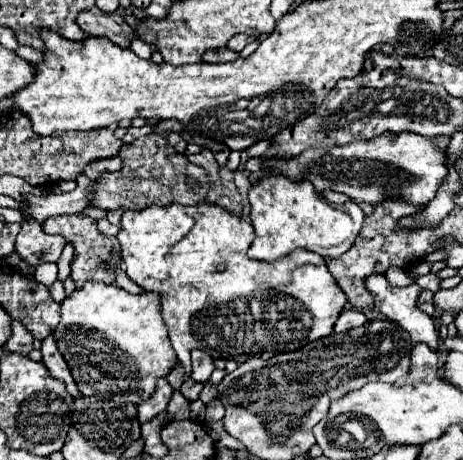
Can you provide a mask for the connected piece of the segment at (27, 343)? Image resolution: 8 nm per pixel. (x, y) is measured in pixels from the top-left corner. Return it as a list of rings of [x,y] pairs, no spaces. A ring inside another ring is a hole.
[[[13,321],[11,323],[11,331],[13,331],[13,335],[5,343],[5,349],[11,351],[11,353],[29,355],[33,351],[33,335],[23,327],[21,321]]]

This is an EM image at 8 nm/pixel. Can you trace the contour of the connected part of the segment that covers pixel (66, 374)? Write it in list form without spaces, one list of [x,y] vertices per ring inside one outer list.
[[[49,335],[49,337],[43,339],[43,343],[41,343],[41,353],[43,353],[43,363],[45,363],[45,367],[51,371],[51,375],[53,375],[55,379],[59,379],[59,381],[65,383],[67,393],[69,393],[71,397],[75,397],[75,399],[81,397],[81,393],[79,393],[79,389],[77,389],[77,383],[73,381],[71,371],[69,371],[69,367],[67,367],[67,363],[65,363],[63,355],[57,351],[57,345],[55,345],[53,335]]]

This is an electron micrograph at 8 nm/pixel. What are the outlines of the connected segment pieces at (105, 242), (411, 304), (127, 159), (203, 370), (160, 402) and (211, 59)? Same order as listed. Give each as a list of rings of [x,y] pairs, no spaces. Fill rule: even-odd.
[[[59,215],[59,217],[49,217],[45,223],[43,223],[43,229],[47,233],[59,233],[63,235],[69,243],[73,243],[75,247],[75,261],[71,265],[71,277],[75,281],[75,287],[81,287],[85,281],[93,279],[93,281],[103,281],[103,283],[113,283],[115,281],[115,275],[111,271],[105,271],[105,269],[99,269],[99,263],[109,259],[109,251],[111,249],[117,249],[119,251],[119,243],[115,237],[107,237],[103,233],[99,233],[97,225],[93,219],[89,217],[79,217],[79,215]]]
[[[373,273],[365,279],[367,291],[373,295],[375,309],[389,321],[403,327],[413,343],[427,343],[437,349],[437,331],[433,319],[417,307],[417,301],[409,301],[407,287],[389,285],[383,273]]]
[[[149,133],[133,143],[121,147],[123,169],[115,173],[103,173],[93,185],[87,189],[91,195],[89,203],[99,209],[147,209],[151,205],[197,205],[207,201],[207,193],[211,189],[209,173],[187,161],[187,157],[175,151],[163,135]]]
[[[199,349],[191,351],[191,359],[193,359],[193,373],[191,373],[191,379],[205,383],[205,381],[209,379],[209,375],[215,371],[213,359],[211,359],[209,355],[203,355]]]
[[[163,377],[157,379],[157,387],[155,387],[153,395],[147,401],[141,401],[137,405],[137,411],[139,411],[137,413],[137,419],[141,423],[145,423],[145,421],[153,419],[155,415],[159,415],[161,411],[165,411],[171,395],[173,395],[173,387],[167,383],[167,379],[163,379]]]
[[[223,47],[223,49],[207,49],[205,55],[201,55],[201,61],[205,61],[205,63],[227,63],[227,61],[237,59],[237,57],[239,57],[239,53]]]

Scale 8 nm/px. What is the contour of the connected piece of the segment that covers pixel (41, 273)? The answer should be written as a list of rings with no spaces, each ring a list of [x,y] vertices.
[[[41,263],[41,265],[37,265],[33,277],[35,277],[39,283],[53,285],[53,283],[57,281],[57,263]]]

